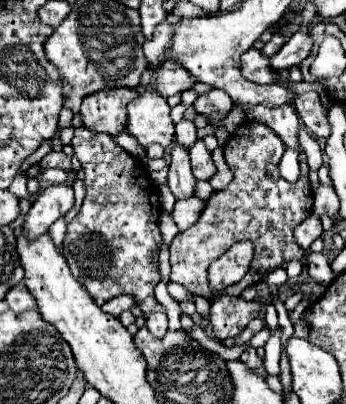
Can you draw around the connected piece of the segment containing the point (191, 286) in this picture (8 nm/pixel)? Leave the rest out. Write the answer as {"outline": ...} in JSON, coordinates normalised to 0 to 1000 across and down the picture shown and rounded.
{"outline":[[[711,297],[699,302],[665,337],[647,361],[647,391],[676,441],[647,470],[624,470],[595,495],[590,520],[572,535],[572,550],[543,569],[514,574],[491,604],[491,653],[497,653],[497,698],[538,708],[555,728],[590,733],[607,743],[613,723],[601,708],[595,668],[607,649],[618,649],[642,624],[653,624],[688,594],[734,599],[734,644],[717,678],[671,703],[647,728],[694,733],[694,723],[751,693],[763,683],[815,658],[832,644],[873,644],[884,619],[850,599],[850,564],[902,525],[902,460],[890,446],[890,401],[884,386],[867,386],[873,436],[855,455],[832,455],[809,426],[803,401],[827,371],[827,356],[780,322],[769,307]]]}

